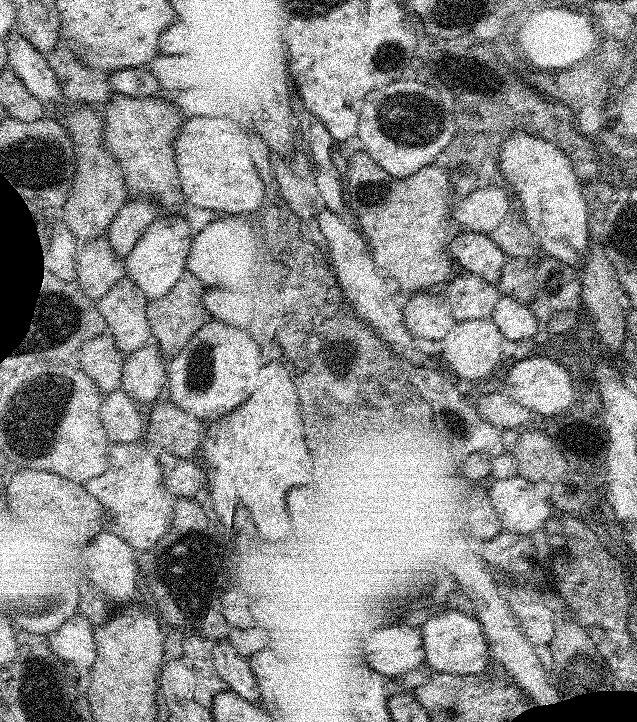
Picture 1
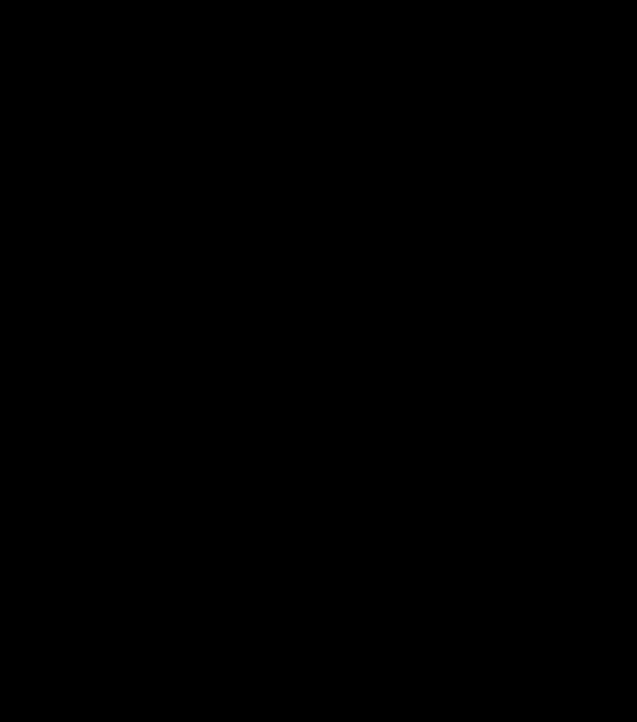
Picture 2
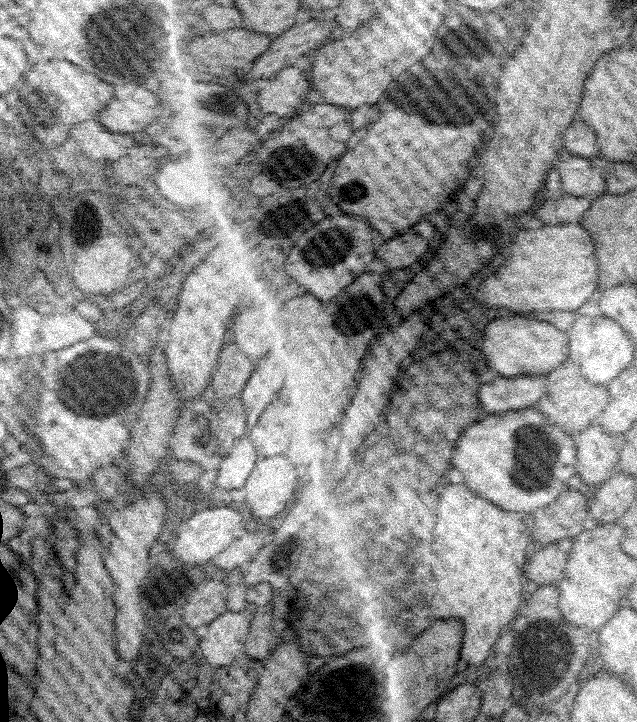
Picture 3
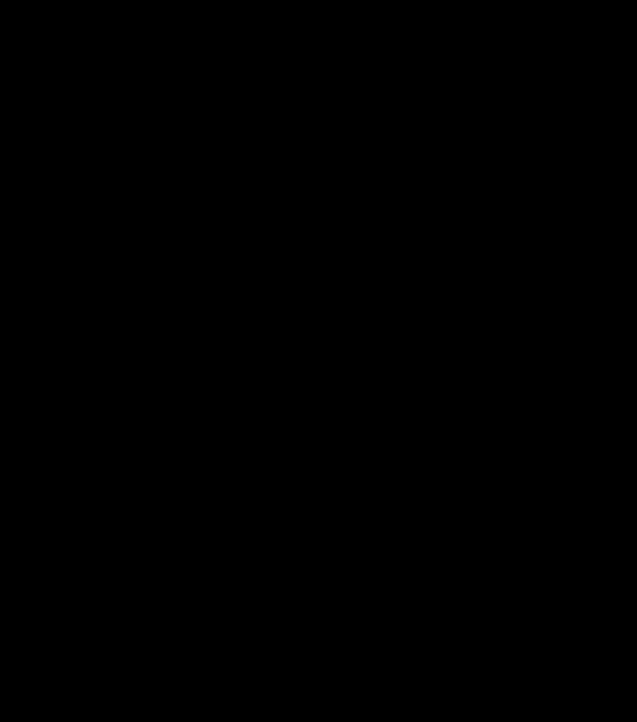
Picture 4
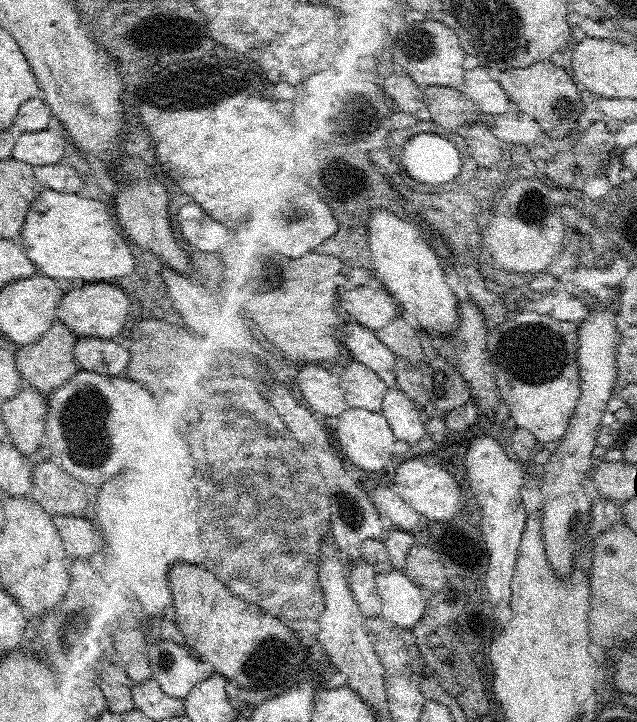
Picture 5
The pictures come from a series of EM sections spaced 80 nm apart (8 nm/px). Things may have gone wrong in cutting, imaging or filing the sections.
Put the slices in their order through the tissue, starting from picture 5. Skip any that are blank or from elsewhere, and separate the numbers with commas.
5, 3, 1

